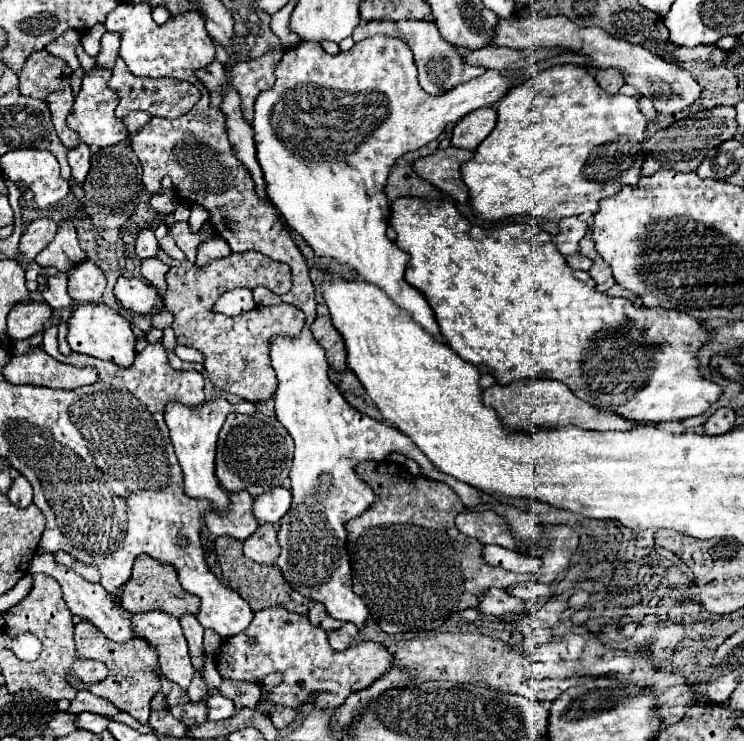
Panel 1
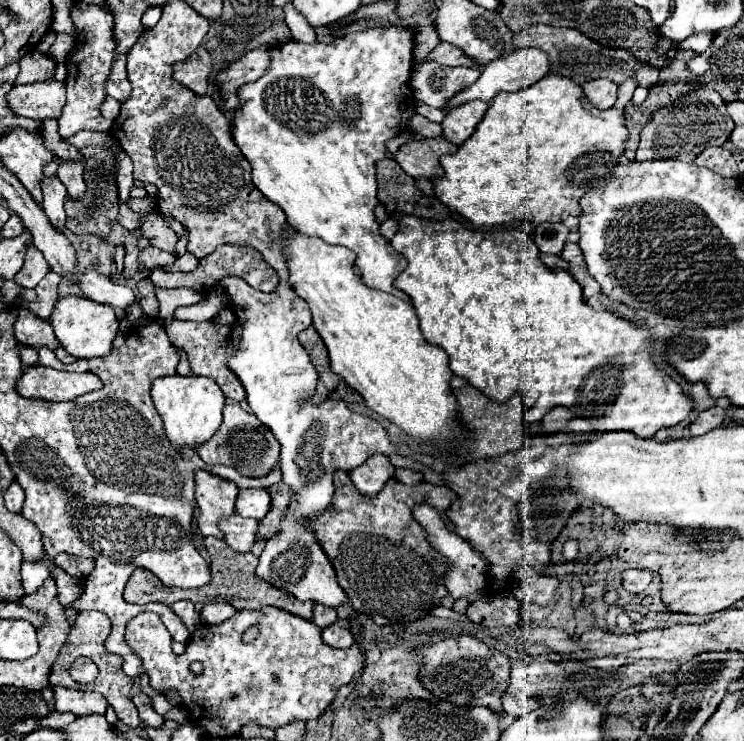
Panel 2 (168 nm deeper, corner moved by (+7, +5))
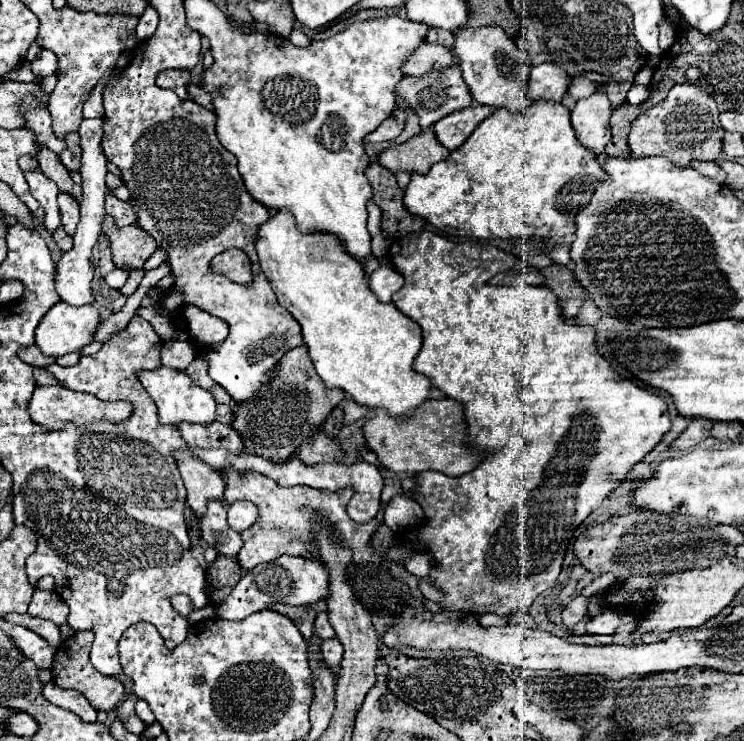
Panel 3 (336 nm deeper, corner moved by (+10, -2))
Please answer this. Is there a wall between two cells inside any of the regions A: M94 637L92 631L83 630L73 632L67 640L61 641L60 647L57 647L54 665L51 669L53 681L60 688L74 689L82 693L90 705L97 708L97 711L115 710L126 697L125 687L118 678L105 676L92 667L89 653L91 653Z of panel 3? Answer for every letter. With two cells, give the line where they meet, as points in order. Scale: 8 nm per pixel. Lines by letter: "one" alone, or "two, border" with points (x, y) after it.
A: one

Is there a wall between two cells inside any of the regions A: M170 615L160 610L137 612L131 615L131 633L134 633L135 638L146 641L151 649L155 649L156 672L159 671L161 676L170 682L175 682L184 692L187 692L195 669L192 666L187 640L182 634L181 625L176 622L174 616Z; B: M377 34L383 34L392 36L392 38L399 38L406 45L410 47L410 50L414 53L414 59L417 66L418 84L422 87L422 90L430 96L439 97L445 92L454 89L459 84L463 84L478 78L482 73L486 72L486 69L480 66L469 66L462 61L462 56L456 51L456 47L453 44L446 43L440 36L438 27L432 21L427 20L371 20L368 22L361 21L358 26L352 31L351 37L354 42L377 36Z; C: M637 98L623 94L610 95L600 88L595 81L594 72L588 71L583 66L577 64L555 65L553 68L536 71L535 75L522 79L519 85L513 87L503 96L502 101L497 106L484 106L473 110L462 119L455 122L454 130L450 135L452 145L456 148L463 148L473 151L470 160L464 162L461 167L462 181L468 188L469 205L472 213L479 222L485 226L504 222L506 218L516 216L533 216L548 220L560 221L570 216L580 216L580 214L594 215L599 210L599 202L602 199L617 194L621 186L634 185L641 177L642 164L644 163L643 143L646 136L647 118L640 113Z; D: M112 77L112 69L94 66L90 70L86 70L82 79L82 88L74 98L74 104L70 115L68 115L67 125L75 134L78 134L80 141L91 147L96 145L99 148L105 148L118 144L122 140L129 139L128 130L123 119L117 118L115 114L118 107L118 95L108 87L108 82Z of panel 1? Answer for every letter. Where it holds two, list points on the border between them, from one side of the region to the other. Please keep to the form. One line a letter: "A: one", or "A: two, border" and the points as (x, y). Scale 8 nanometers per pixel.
A: one
B: one
C: two, border (496, 106), (495, 125), (474, 151)
D: one

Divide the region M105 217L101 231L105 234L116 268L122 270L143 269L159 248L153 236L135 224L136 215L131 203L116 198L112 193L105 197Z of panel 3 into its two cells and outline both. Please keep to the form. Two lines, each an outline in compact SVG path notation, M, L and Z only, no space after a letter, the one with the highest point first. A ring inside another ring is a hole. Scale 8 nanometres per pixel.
M107 193L105 197L105 211L113 219L116 227L122 228L135 223L136 215L131 203L119 200L112 193Z
M108 213L103 218L101 231L109 244L112 261L116 268L122 270L143 269L146 260L159 248L154 237L144 232L143 228L135 223L122 228L116 227Z

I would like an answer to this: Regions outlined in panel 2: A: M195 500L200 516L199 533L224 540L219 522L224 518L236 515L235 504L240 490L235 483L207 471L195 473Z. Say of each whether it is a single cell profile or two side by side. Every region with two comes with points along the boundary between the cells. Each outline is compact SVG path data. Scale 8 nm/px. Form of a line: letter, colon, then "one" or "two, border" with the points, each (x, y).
A: one

